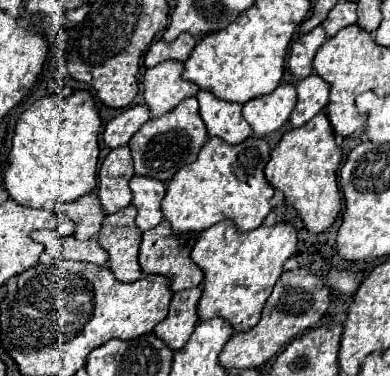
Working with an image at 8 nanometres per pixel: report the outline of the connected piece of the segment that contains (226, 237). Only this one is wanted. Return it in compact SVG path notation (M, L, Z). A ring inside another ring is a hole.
M221 220L203 230L191 250L191 258L205 272L203 296L199 300L199 318L209 320L221 316L229 320L235 332L253 328L261 320L263 306L281 278L283 264L297 250L297 228L291 222L275 226L259 226L241 232L233 220Z

